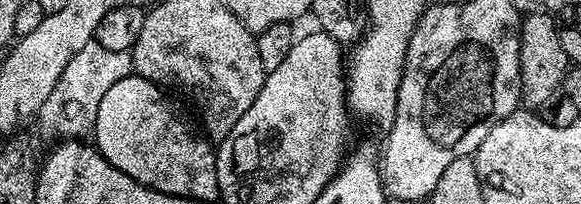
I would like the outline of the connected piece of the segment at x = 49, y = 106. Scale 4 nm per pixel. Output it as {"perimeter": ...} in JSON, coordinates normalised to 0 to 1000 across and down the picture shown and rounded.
{"perimeter":[[[157,206],[143,221],[122,299],[115,299],[115,338],[95,397],[88,466],[71,520],[67,588],[84,642],[100,642],[103,676],[112,691],[133,691],[151,667],[164,613],[164,574],[170,554],[170,495],[177,495],[177,456],[198,417],[229,343],[229,279],[220,250],[193,250],[177,240],[177,221]]]}

